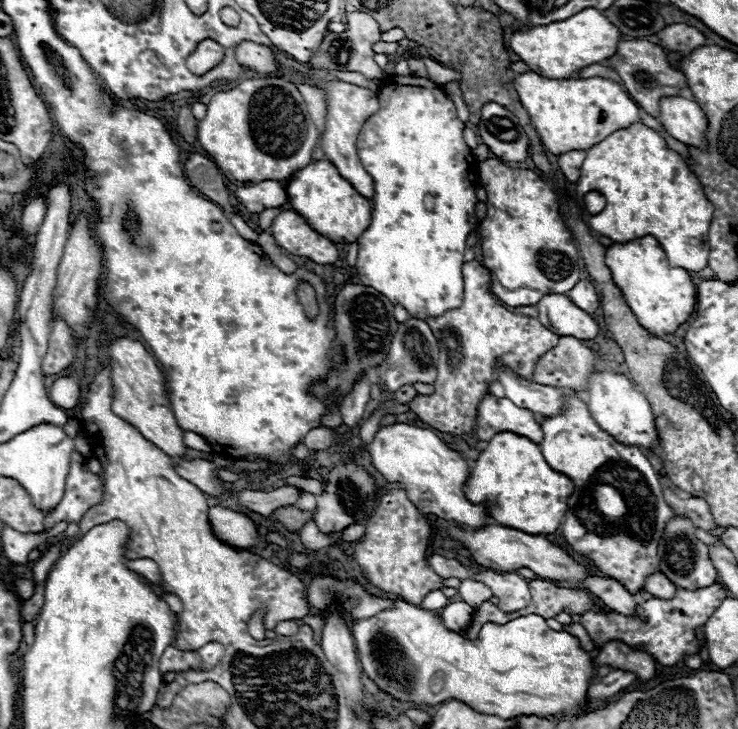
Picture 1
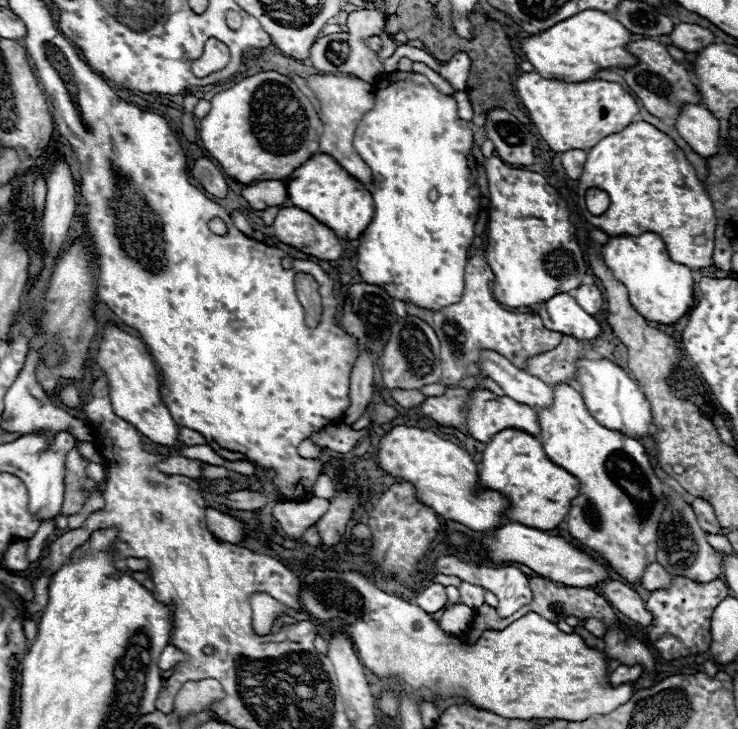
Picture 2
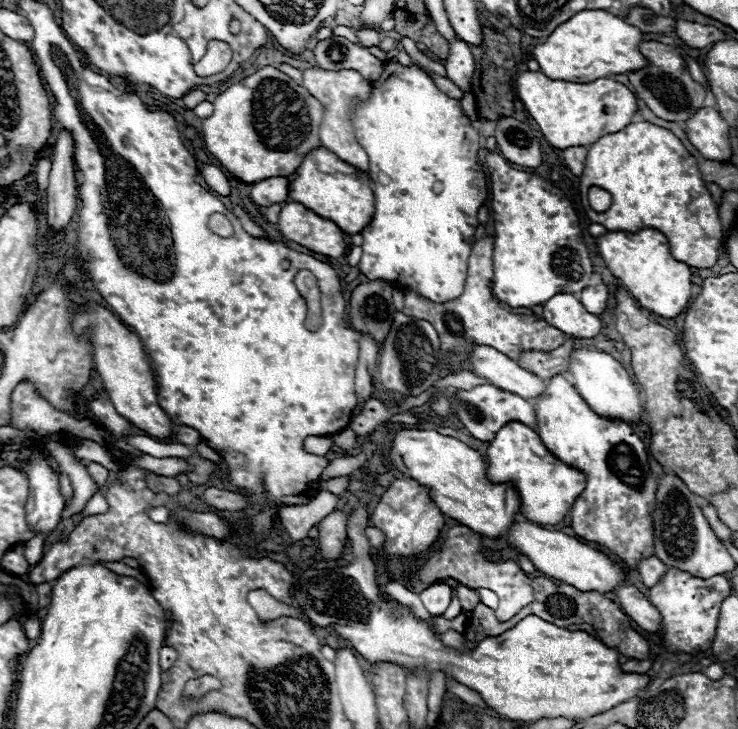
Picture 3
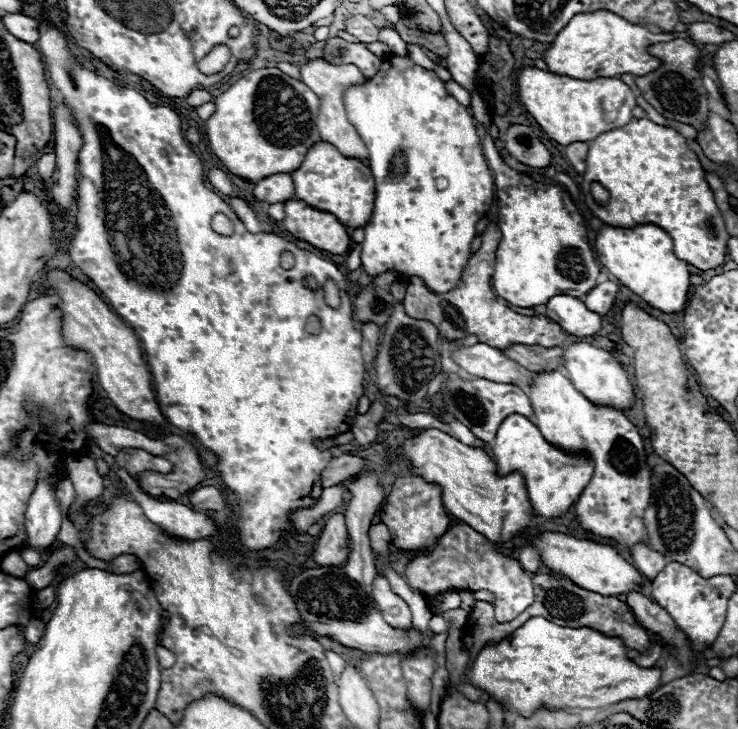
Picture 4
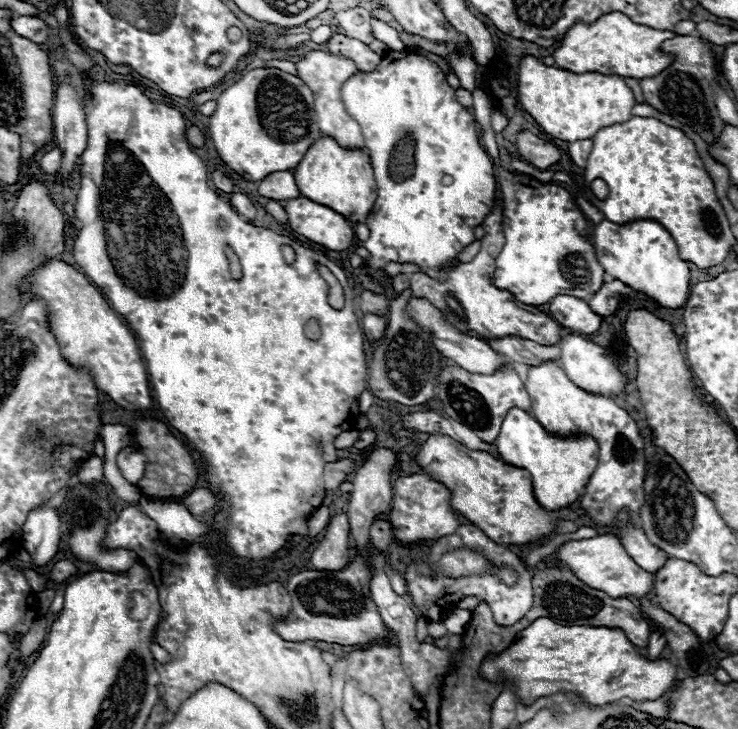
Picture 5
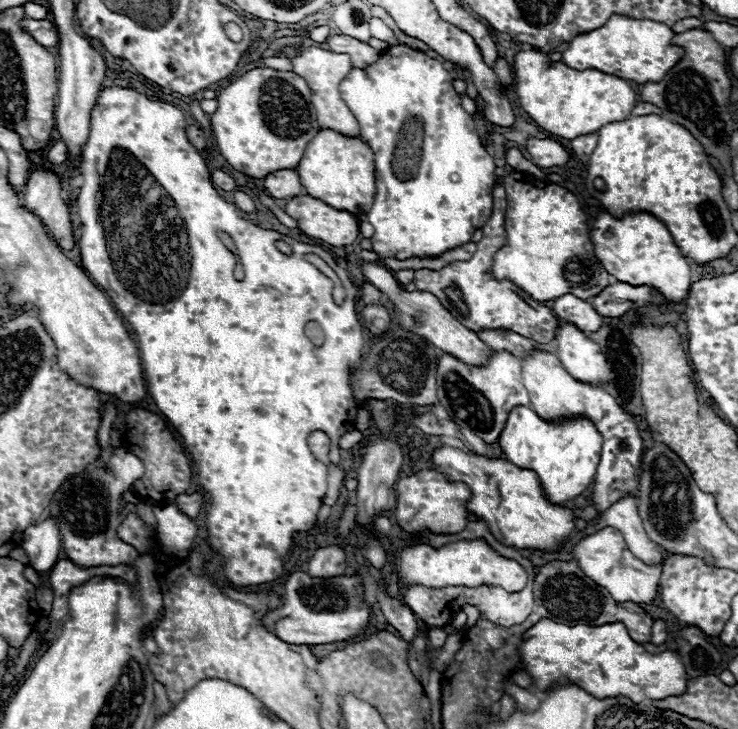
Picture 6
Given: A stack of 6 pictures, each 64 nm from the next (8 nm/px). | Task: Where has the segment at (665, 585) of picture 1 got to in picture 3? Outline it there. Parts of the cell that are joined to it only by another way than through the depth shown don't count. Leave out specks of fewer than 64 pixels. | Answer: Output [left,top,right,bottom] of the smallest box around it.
[640,556,668,588]

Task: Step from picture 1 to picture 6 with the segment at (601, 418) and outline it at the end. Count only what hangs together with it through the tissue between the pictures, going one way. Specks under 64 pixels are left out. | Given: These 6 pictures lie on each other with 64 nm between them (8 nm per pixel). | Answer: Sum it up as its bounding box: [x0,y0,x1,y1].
[556,324,614,386]

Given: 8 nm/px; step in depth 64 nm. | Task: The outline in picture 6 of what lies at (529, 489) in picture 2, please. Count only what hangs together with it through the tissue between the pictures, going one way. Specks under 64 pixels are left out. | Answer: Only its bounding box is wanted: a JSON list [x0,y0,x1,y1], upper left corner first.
[498,406,602,504]

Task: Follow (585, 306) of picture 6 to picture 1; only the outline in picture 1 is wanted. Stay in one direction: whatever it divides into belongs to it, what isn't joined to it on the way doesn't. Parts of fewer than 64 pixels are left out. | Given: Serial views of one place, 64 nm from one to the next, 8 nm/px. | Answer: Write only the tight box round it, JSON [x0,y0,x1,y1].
[538,294,598,340]

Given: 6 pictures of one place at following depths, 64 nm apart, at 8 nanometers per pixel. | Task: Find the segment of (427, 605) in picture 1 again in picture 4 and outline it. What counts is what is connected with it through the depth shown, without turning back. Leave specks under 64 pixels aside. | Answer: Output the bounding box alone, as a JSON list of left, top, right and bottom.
[432,590,460,614]

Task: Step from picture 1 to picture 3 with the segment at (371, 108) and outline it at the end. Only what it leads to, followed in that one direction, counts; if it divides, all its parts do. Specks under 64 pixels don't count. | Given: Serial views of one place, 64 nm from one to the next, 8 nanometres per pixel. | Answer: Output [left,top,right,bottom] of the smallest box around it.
[304,68,372,174]

